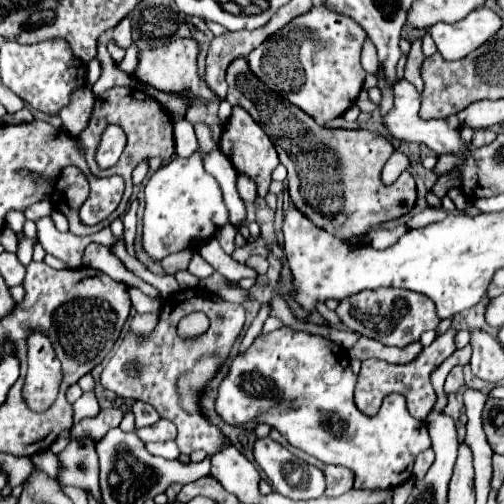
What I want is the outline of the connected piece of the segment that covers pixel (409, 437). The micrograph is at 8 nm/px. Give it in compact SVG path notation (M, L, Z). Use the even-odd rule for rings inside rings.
M283 327L269 335L259 335L253 345L239 357L233 359L229 373L219 385L219 393L215 399L215 411L229 425L247 425L257 417L271 411L275 405L283 407L279 411L281 423L273 425L293 447L317 457L323 463L343 465L355 471L355 489L391 489L399 483L411 479L413 463L417 453L429 449L431 439L425 423L413 419L407 413L405 399L397 393L391 393L383 399L381 411L375 417L363 415L353 403L353 389L357 383L357 375L349 367L347 351L335 345L331 339L321 335L313 335L307 331L295 331Z

